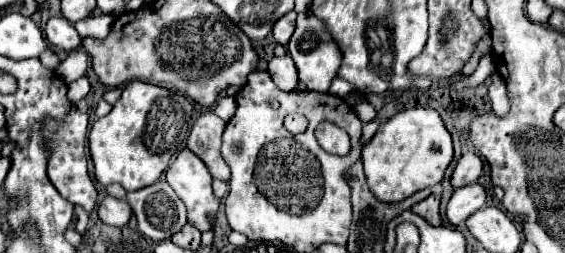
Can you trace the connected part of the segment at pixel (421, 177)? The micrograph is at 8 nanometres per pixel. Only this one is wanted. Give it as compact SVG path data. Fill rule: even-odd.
M413 107L393 115L363 147L367 185L379 201L395 203L419 189L441 183L453 161L453 139L439 113L431 107ZM399 147L399 149L397 149Z

